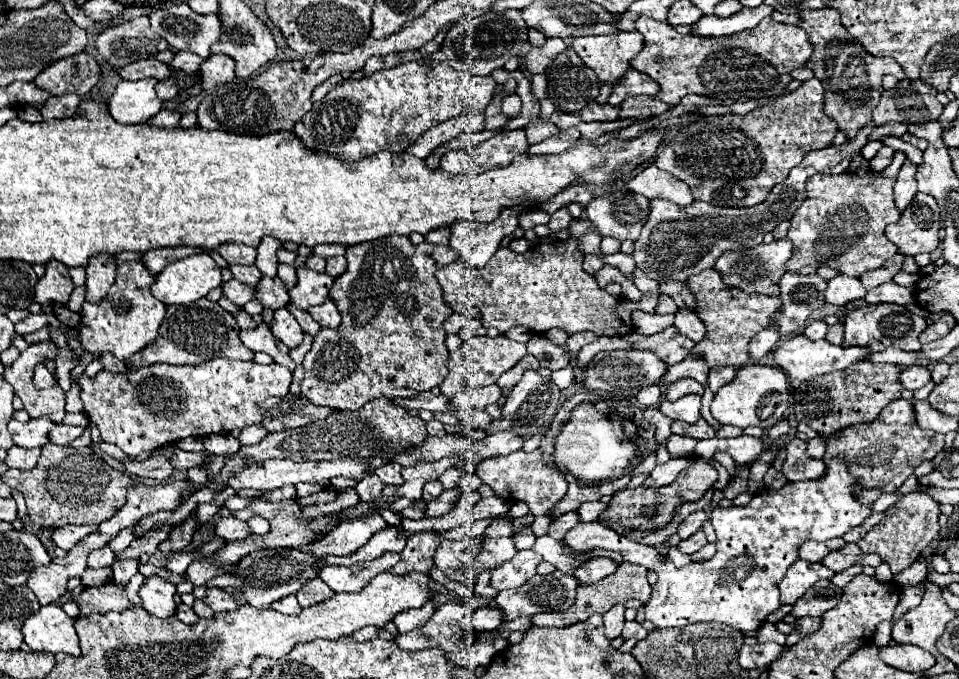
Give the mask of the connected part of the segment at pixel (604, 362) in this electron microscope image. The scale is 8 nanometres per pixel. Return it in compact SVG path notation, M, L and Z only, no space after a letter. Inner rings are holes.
M629 350L629 352L601 352L597 354L591 364L585 368L583 388L587 390L603 390L609 392L613 398L633 398L641 388L657 384L659 378L665 374L667 366L649 350Z

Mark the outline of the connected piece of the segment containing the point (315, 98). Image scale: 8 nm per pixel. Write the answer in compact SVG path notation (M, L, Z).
M335 74L331 76L326 82L322 83L321 85L317 86L316 89L313 91L312 96L311 96L311 101L313 103L321 101L333 88L333 86L336 86L339 84L339 82L342 82L343 78L340 74Z

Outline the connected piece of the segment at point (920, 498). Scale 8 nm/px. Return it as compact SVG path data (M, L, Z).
M917 488L911 494L903 494L897 504L893 504L889 510L885 510L885 518L873 526L859 542L857 546L863 552L875 552L883 558L883 562L887 562L891 566L891 572L903 572L917 556L921 556L921 552L933 544L933 540L939 536L939 502L935 502L929 492L929 488Z

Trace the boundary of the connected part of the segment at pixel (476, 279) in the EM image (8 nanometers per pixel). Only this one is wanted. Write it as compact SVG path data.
M573 218L569 225L569 238L559 240L553 244L535 244L531 246L525 254L515 254L509 248L501 248L495 252L495 256L485 264L483 268L469 268L461 258L447 264L445 268L437 270L437 280L443 290L443 300L448 306L453 304L467 304L467 306L477 306L481 310L481 322L485 328L497 328L499 332L507 332L513 326L525 326L533 334L545 334L551 328L561 328L567 334L575 334L581 330L591 330L597 336L623 336L629 330L631 324L631 312L633 310L643 310L643 312L655 312L657 306L657 296L659 292L653 294L643 294L639 302L631 302L627 298L615 298L607 294L603 288L597 286L595 278L587 274L581 264L583 264L583 252L579 250L579 240L583 235L597 231L590 220Z

